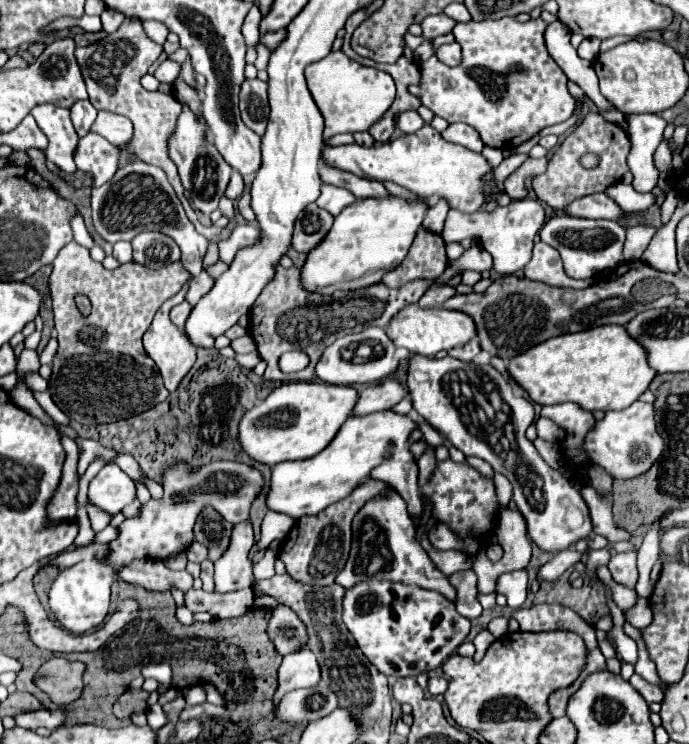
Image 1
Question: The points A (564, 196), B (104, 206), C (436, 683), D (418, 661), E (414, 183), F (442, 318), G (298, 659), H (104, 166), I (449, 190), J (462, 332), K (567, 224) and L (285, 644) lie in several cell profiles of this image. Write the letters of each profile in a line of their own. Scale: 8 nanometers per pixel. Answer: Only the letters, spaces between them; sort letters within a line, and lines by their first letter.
A
B
C
D
E I
F J
G
H
K
L

